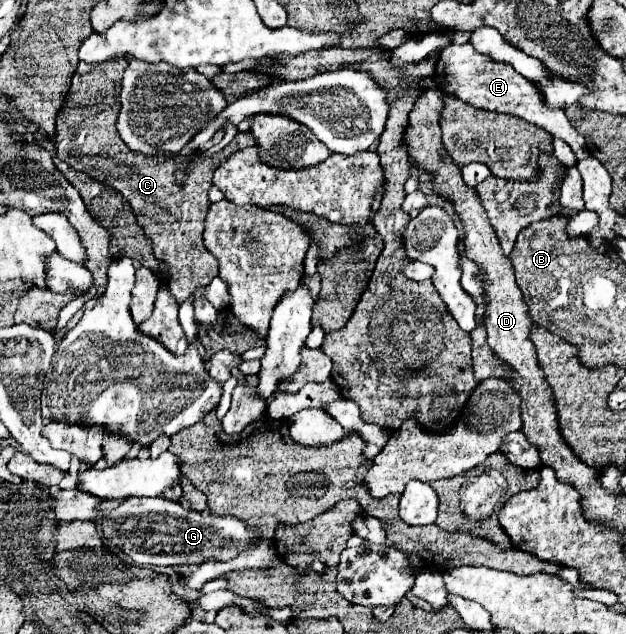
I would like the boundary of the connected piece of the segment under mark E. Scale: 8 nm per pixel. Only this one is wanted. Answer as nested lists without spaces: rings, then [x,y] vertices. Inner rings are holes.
[[[450,43],[448,47],[442,49],[440,59],[436,63],[434,81],[440,91],[456,95],[458,99],[470,103],[472,107],[516,115],[516,117],[526,119],[528,123],[544,127],[550,135],[558,135],[560,139],[564,139],[578,161],[588,157],[584,137],[574,129],[574,125],[568,121],[564,111],[548,111],[544,107],[544,97],[538,93],[538,89],[528,79],[524,79],[520,73],[512,71],[510,65],[494,63],[488,57],[478,55],[470,43],[464,43],[464,45]]]

